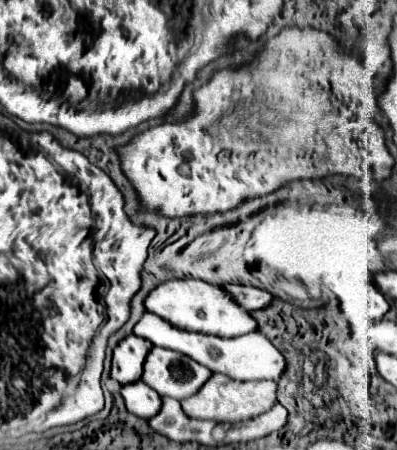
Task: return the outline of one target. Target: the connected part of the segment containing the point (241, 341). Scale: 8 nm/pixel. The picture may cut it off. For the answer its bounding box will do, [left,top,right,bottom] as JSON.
[134,312,286,382]

